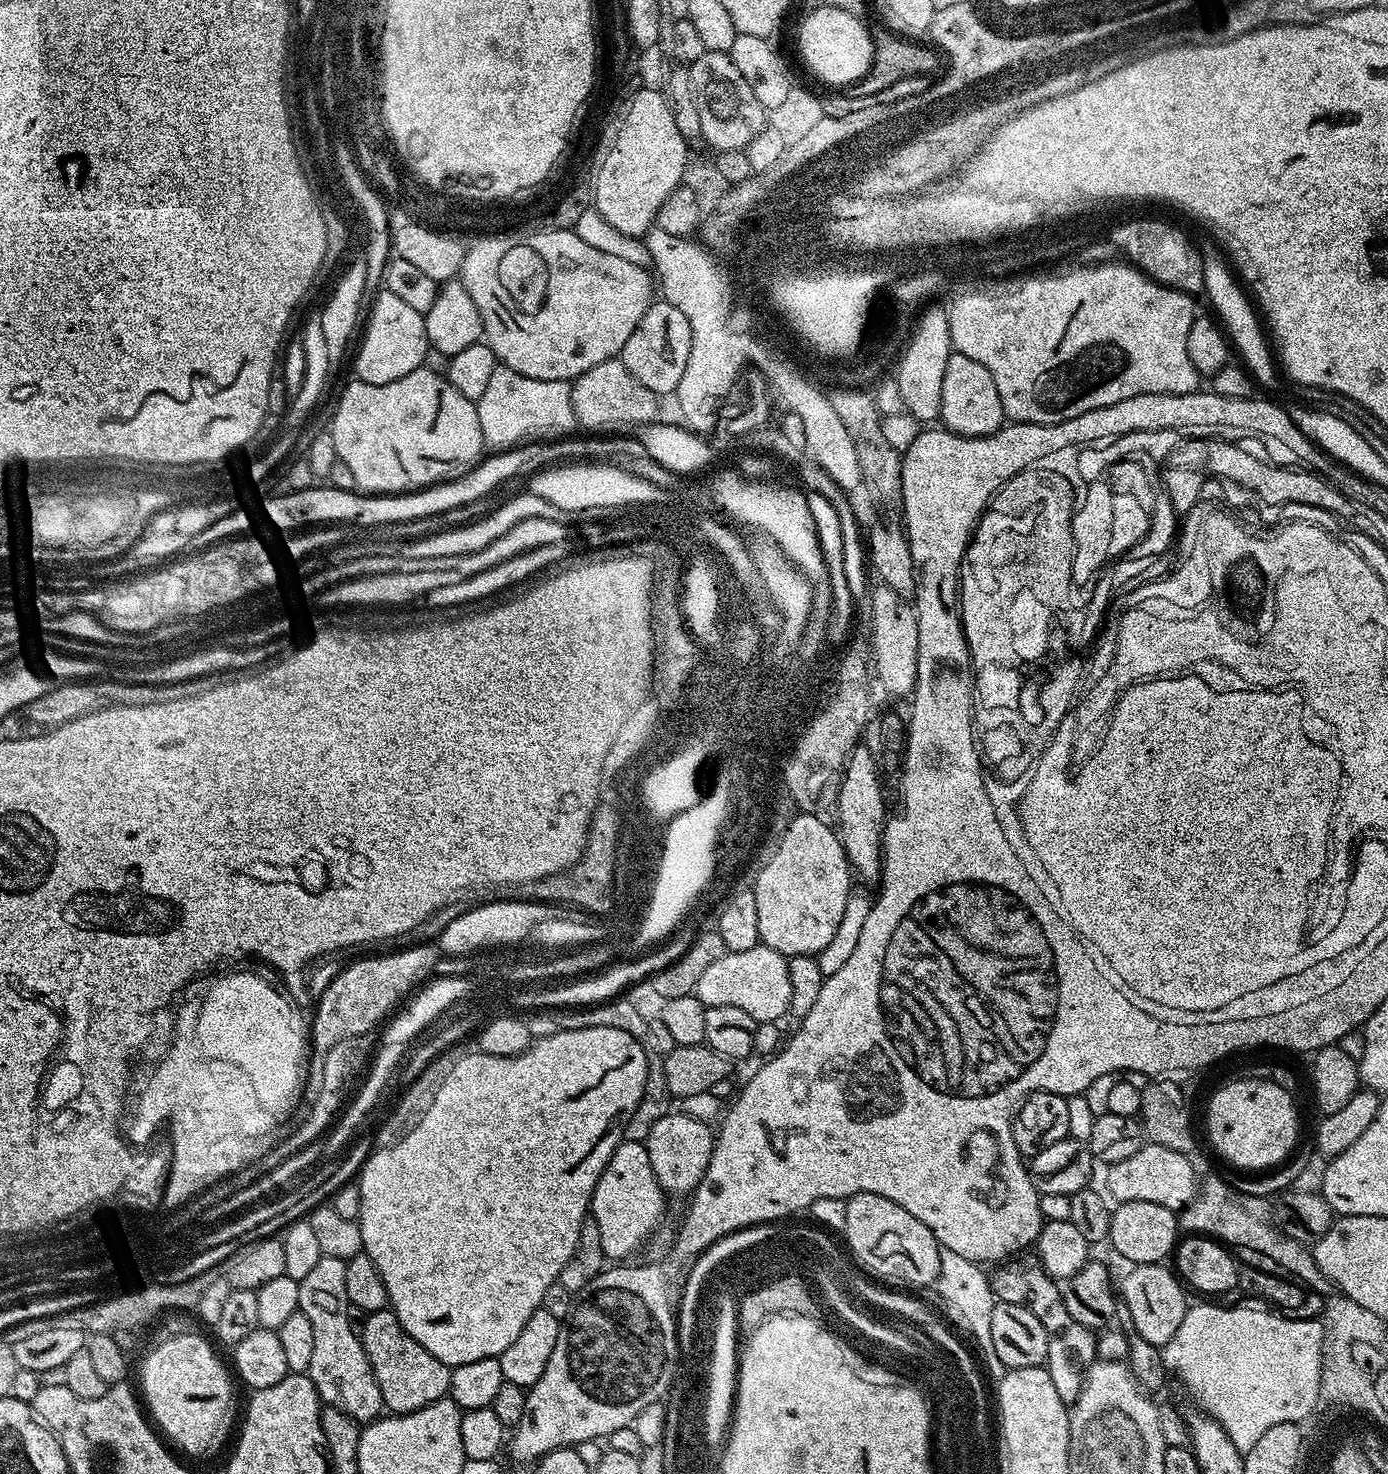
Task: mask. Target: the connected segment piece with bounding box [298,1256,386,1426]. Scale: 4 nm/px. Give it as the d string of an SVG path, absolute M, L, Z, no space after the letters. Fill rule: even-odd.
M321 1256L310 1274L300 1281L298 1302L300 1312L311 1323L314 1351L311 1352L307 1375L314 1382L321 1401L329 1408L342 1410L350 1419L363 1426L385 1415L382 1390L374 1378L360 1333L350 1322L346 1298L346 1263L338 1258Z

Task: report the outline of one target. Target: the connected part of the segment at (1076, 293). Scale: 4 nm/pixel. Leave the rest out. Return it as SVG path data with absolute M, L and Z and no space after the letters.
M1121 263L1072 268L1061 276L996 278L985 288L962 293L947 309L953 349L990 370L1009 421L1057 424L1134 394L1186 394L1201 387L1202 378L1186 354L1186 334L1198 315L1197 301L1187 292L1157 284L1131 263Z

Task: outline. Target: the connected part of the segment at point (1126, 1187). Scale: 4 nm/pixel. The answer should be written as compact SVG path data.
M1151 1142L1145 1143L1138 1154L1130 1154L1130 1158L1122 1158L1122 1162L1107 1165L1107 1195L1121 1204L1158 1202L1158 1206L1166 1206L1171 1212L1179 1213L1181 1208L1186 1207L1196 1197L1198 1191L1196 1168L1188 1159L1185 1153L1178 1150L1170 1150Z

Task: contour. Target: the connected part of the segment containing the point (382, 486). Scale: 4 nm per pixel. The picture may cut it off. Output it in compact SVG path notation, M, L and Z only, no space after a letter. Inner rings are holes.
M421 366L415 368L410 374L406 374L406 378L398 378L398 382L371 384L370 382L353 379L351 383L345 386L344 393L341 394L340 401L336 404L336 413L332 416L330 431L334 438L336 459L346 462L346 466L350 466L350 471L354 473L354 482L357 489L368 494L403 494L409 490L419 490L445 480L463 476L481 459L482 453L480 451L485 451L486 445L482 438L482 426L478 426L476 405L462 394L458 394L458 390L454 390L454 386L449 382L447 375L439 376Z

